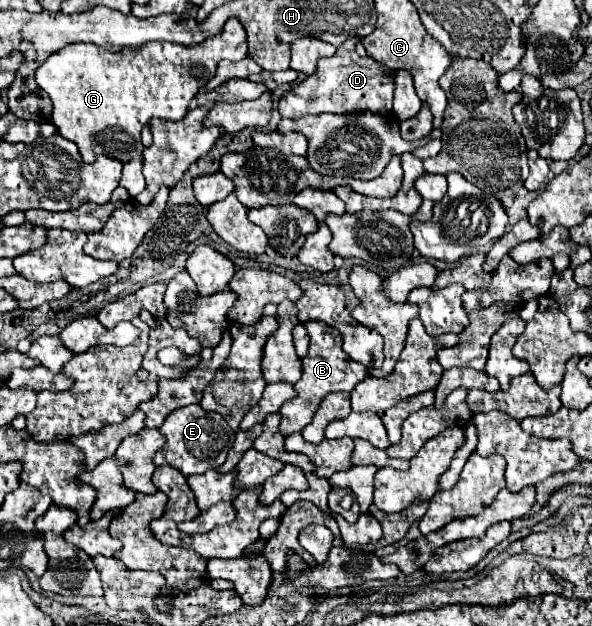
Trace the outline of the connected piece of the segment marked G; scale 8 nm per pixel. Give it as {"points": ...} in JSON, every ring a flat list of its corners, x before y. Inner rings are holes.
{"points":[[228,19,224,29,208,37,206,41,182,47,182,45,170,45,166,41,150,41,142,45,138,51,122,49,118,53,106,51,94,43,74,43,66,45,58,53,50,55,38,69,36,69,36,83,42,91,48,93,48,97,54,103,52,111,52,123,58,127,58,133,72,143,78,145,78,151,82,155,84,163,94,161,98,155,108,155,124,165,124,173,120,179,120,185,130,191,130,197,136,197,144,189,144,177,142,177,142,141,140,133,142,127,148,125,148,121,154,117,170,121,182,121,186,113,190,111,190,103,196,97,198,89,208,83,208,79,214,77,214,69,218,61,230,59,240,61,246,57,246,33,238,19]]}

